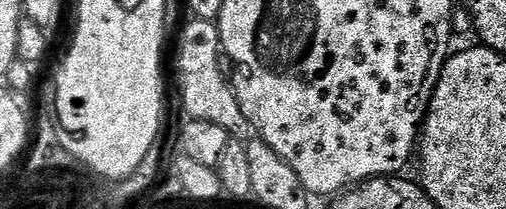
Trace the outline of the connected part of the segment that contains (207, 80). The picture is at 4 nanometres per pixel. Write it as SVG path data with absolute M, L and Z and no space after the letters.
M189 19L181 33L181 42L177 45L177 85L181 88L181 105L185 108L185 117L195 121L216 123L229 133L234 142L245 143L250 140L254 127L243 115L237 95L233 92L230 78L221 70L223 50L221 33L212 21Z

